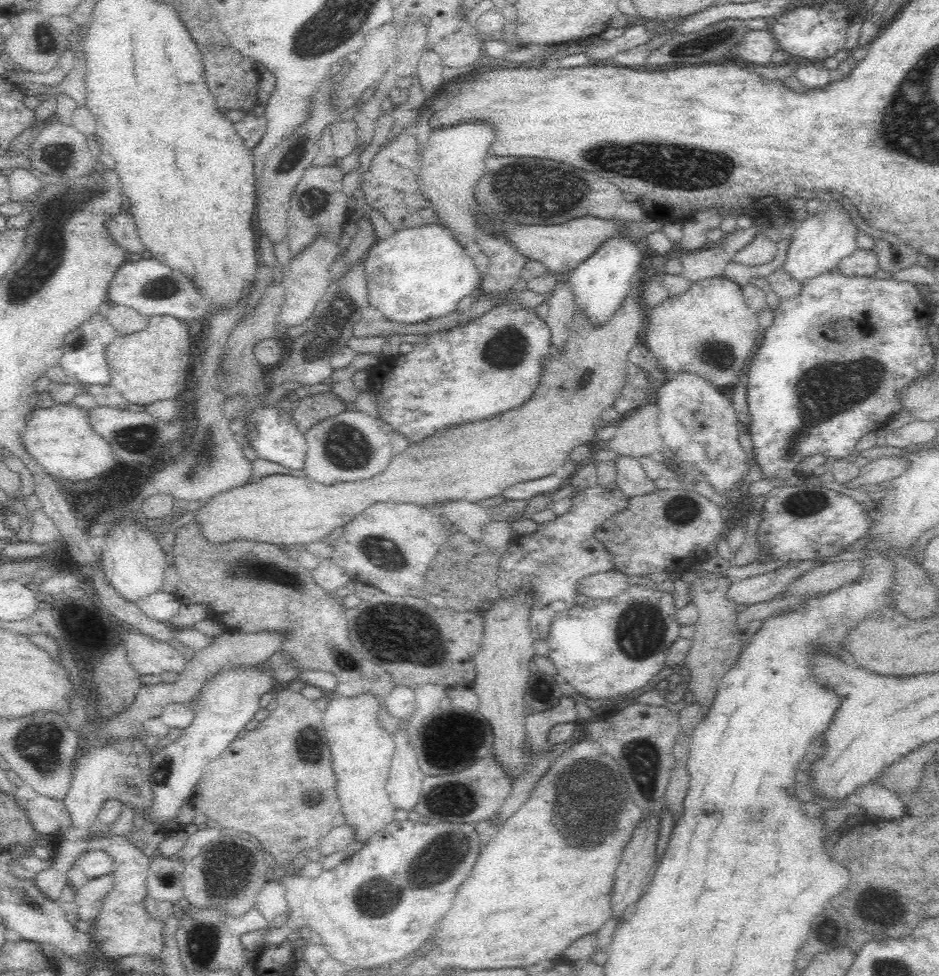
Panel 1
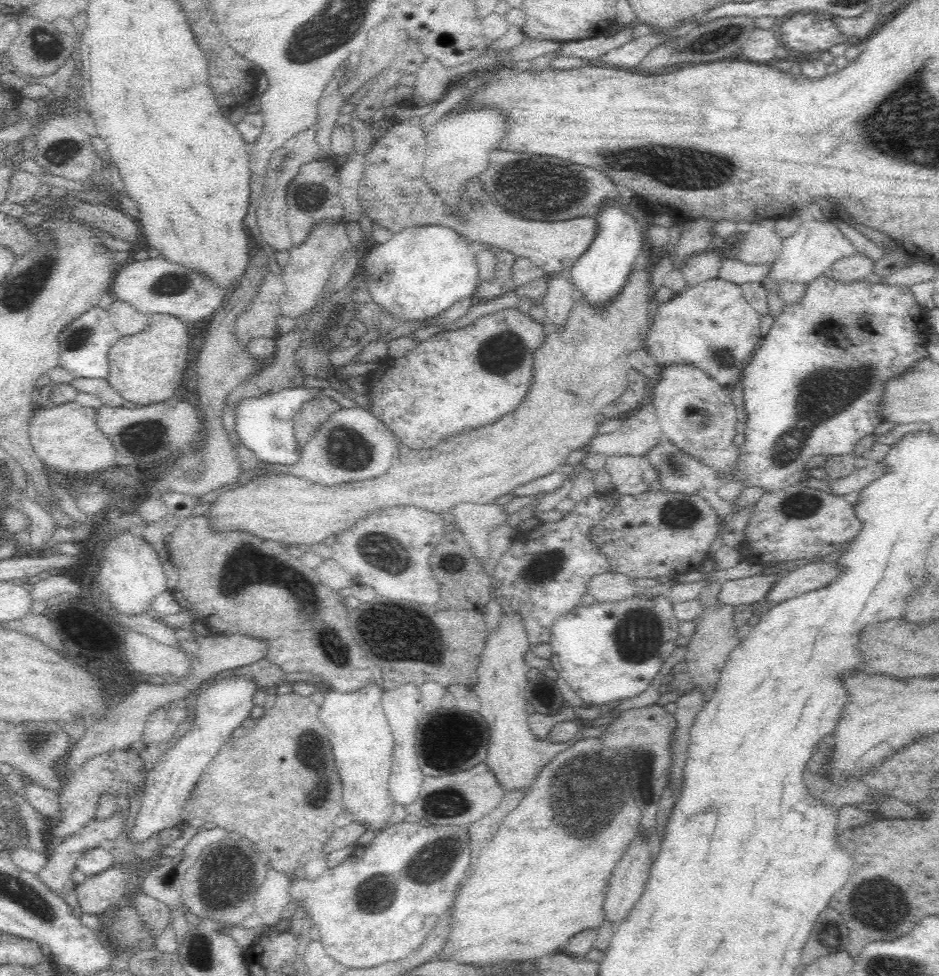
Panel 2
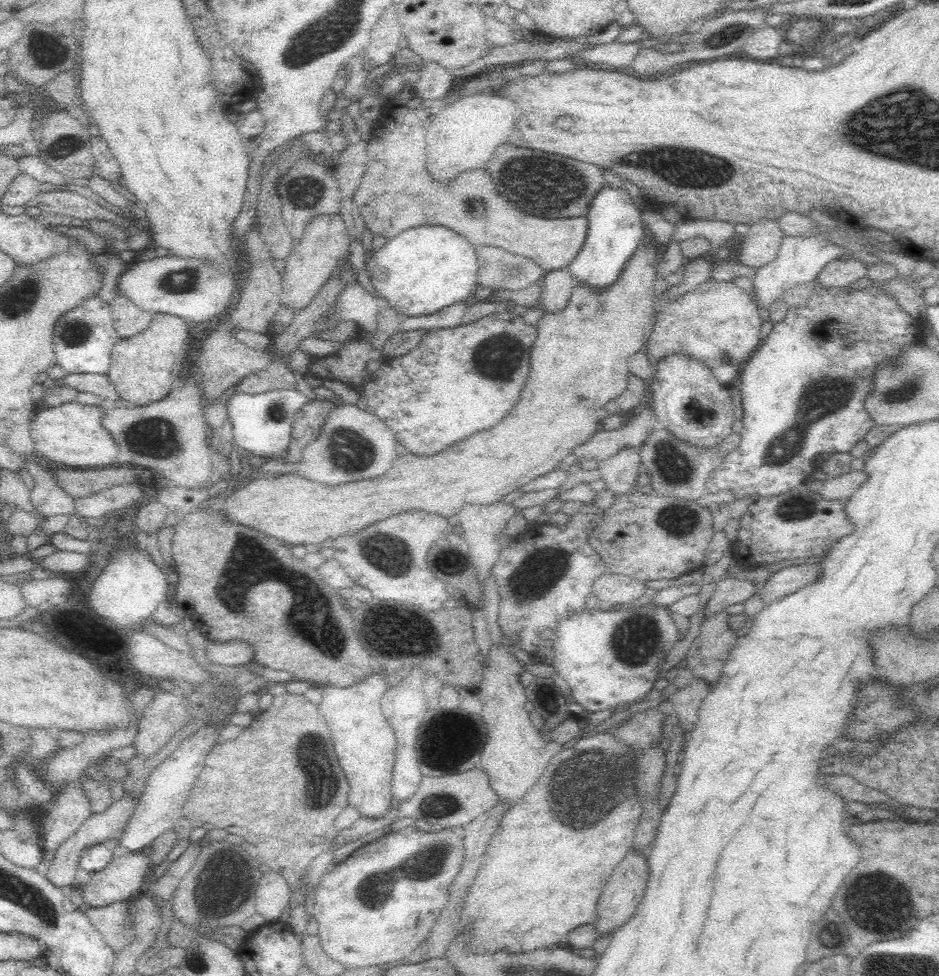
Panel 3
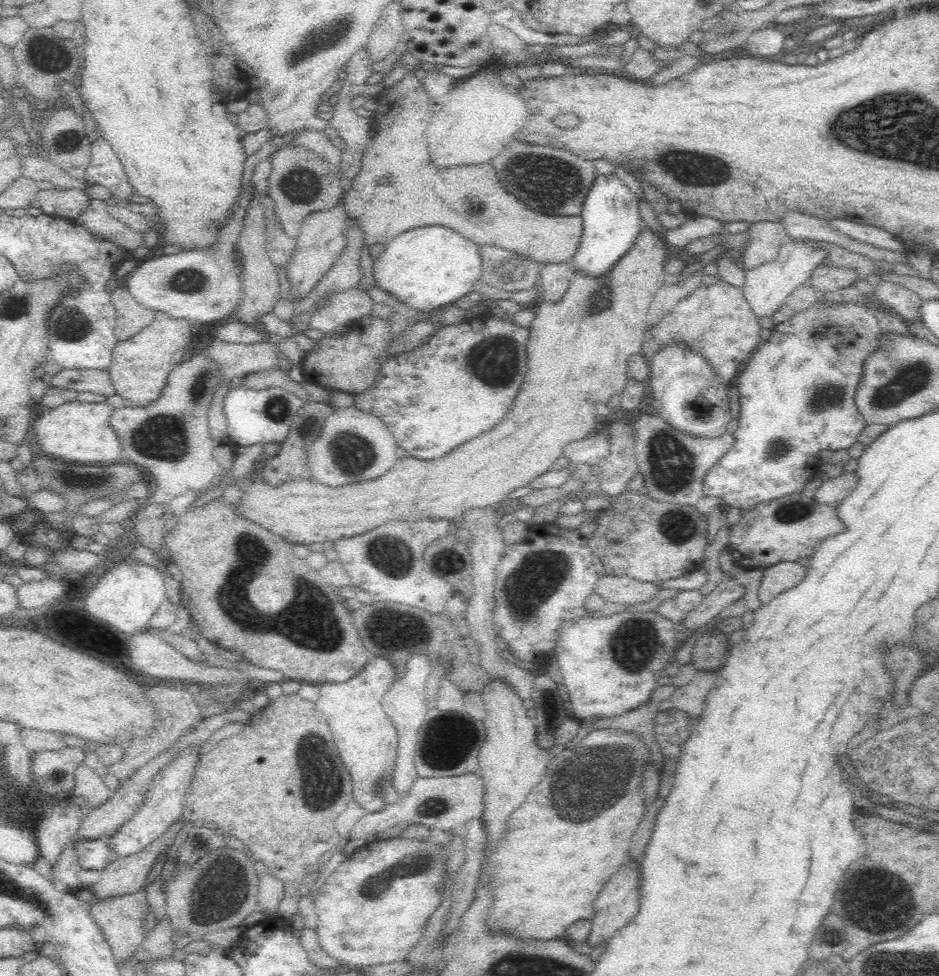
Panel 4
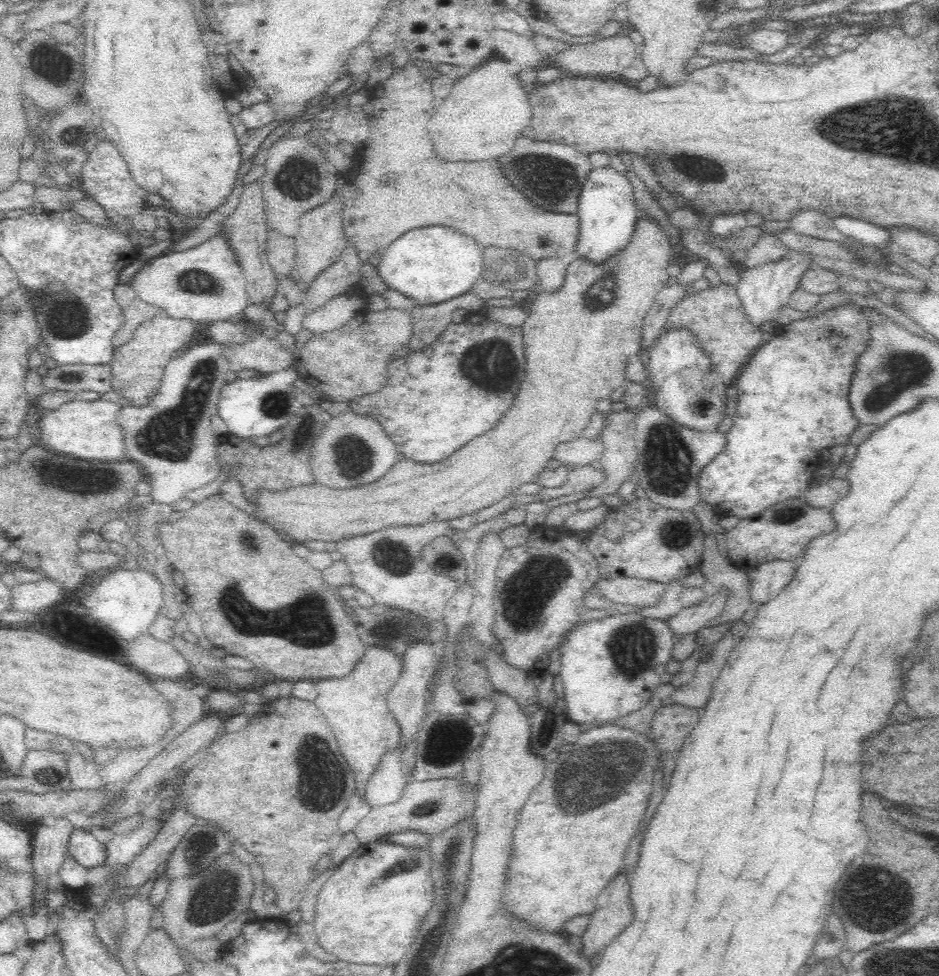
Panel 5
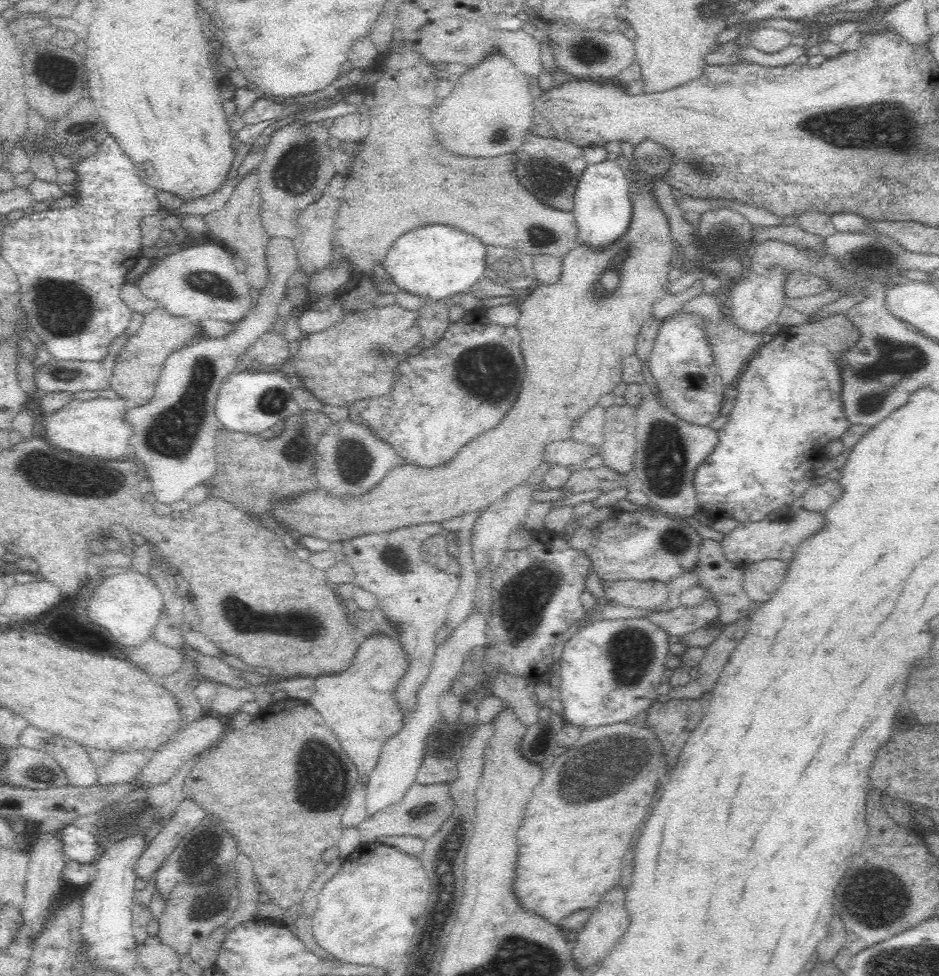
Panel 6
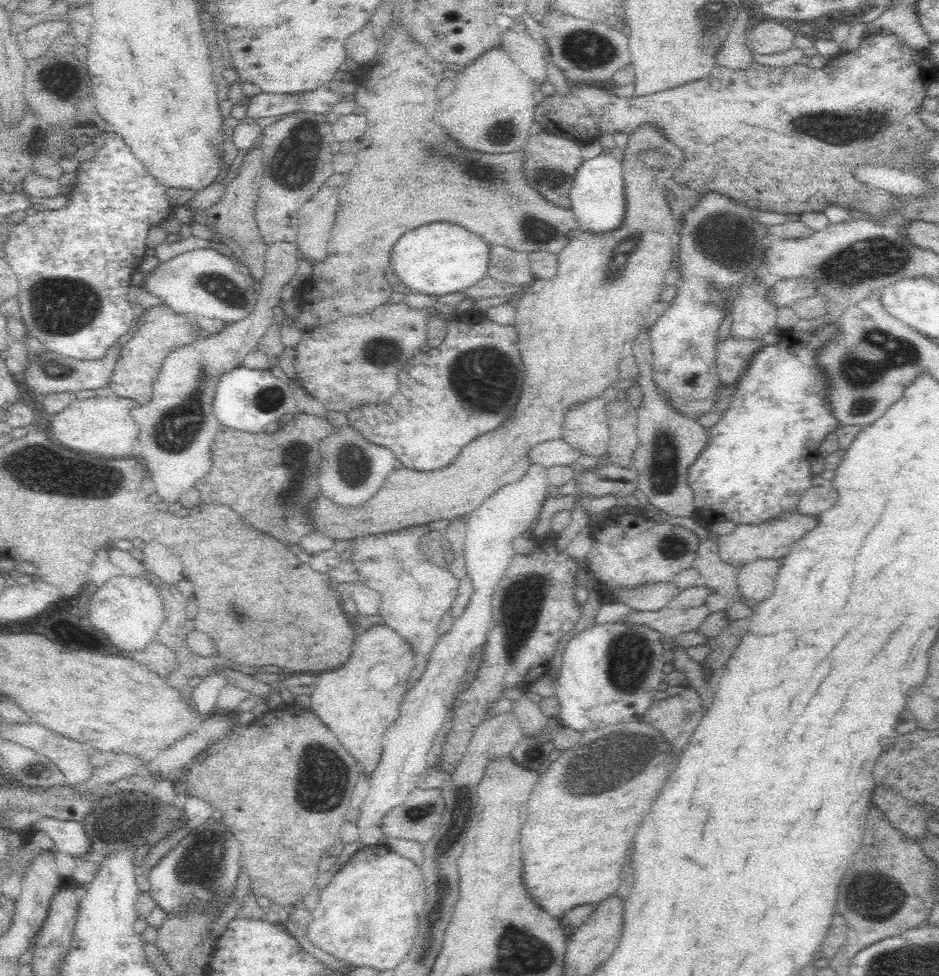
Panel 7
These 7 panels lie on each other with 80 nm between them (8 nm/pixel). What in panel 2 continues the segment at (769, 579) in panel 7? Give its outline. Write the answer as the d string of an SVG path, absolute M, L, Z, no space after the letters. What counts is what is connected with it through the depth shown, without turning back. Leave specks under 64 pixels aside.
M832 563L804 564L794 570L784 572L784 576L780 576L774 582L774 586L764 594L763 600L778 603L786 598L800 596L800 594L814 590L814 588L822 588L822 586L830 584L838 572L838 567Z

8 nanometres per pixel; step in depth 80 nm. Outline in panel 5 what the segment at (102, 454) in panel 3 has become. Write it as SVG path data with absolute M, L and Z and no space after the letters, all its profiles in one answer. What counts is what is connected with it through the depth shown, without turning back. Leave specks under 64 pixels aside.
M71 400L53 411L47 411L40 420L40 444L46 450L70 454L82 460L108 460L118 462L124 456L124 434L116 424L120 404L110 400L82 402Z

